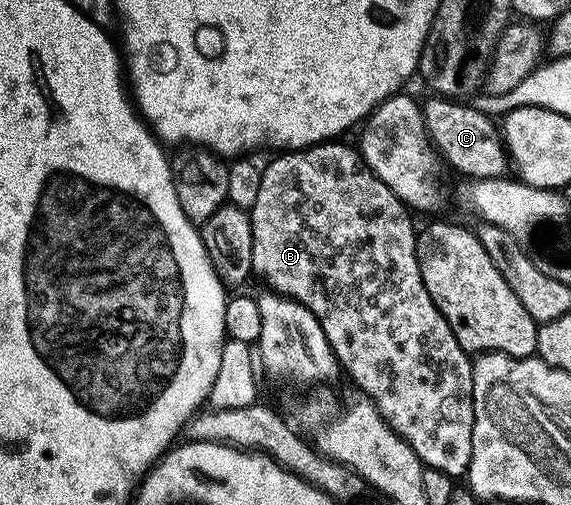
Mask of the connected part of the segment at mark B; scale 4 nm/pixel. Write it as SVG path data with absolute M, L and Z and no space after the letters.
M323 140L318 144L320 146L311 146L308 150L295 150L292 154L283 154L280 158L275 158L266 167L262 167L262 174L260 176L260 187L258 189L256 202L250 208L249 213L251 216L251 227L253 228L253 260L251 261L252 271L256 275L260 274L261 277L267 280L266 285L270 289L274 290L276 294L282 294L284 298L292 298L294 302L299 302L305 308L309 308L309 312L313 312L313 316L319 318L319 322L328 332L333 332L333 349L338 355L340 363L345 364L345 374L352 378L361 389L364 390L366 397L370 401L374 402L375 409L378 410L379 414L382 415L383 419L386 420L387 425L399 435L400 438L404 438L409 444L409 448L413 448L413 452L416 456L421 459L424 467L440 470L445 472L453 480L459 480L466 475L467 469L470 464L470 456L473 453L473 424L474 424L474 412L473 412L473 372L471 371L472 359L469 357L466 350L461 348L461 344L457 340L457 336L453 336L453 328L449 328L449 324L445 320L445 316L441 313L439 309L433 304L433 300L429 296L429 292L425 288L423 283L423 277L419 271L419 257L415 251L415 243L417 241L417 226L411 223L411 218L407 213L409 213L408 207L404 205L401 199L398 198L394 192L391 191L389 187L386 186L379 179L373 171L367 167L366 163L363 162L363 157L359 153L358 149L354 145L346 146L345 143L339 142L343 140Z

